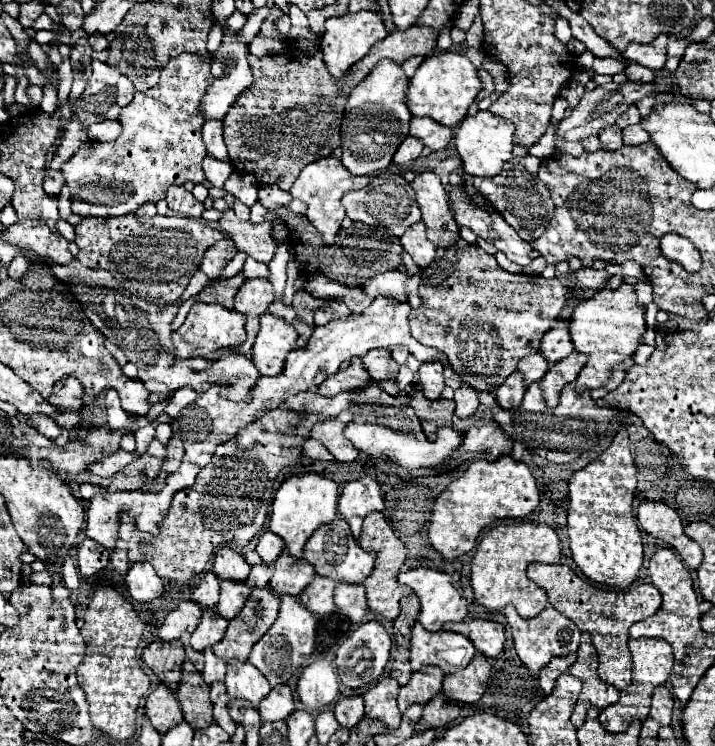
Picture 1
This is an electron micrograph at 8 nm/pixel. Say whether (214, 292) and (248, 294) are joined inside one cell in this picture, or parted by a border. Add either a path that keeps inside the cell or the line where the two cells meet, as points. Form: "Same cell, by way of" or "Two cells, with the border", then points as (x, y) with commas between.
Two cells, with the border (234, 308), (235, 297), (237, 296), (238, 290), (243, 286), (243, 283), (248, 278)

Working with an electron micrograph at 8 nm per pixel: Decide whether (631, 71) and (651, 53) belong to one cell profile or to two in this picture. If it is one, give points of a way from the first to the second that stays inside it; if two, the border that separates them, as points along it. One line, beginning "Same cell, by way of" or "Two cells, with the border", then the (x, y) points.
Two cells, with the border (628, 62), (643, 65), (643, 67), (648, 67), (649, 69), (652, 69), (654, 72), (658, 74)

